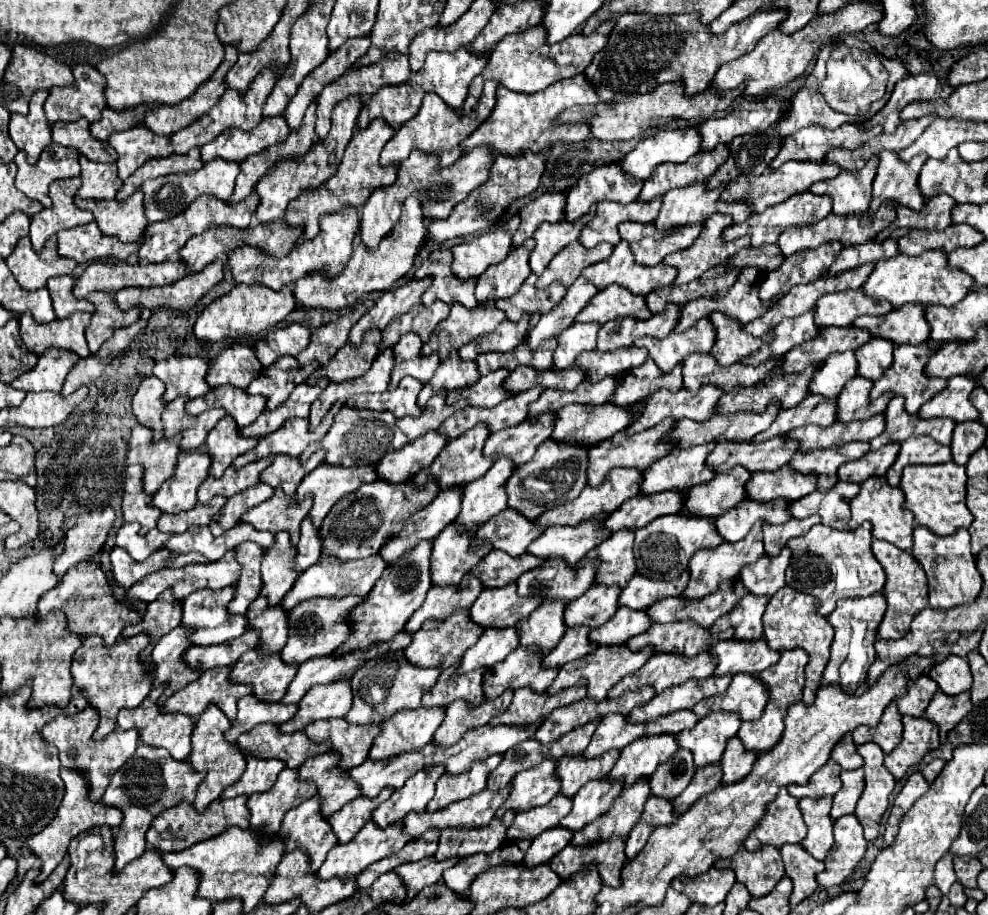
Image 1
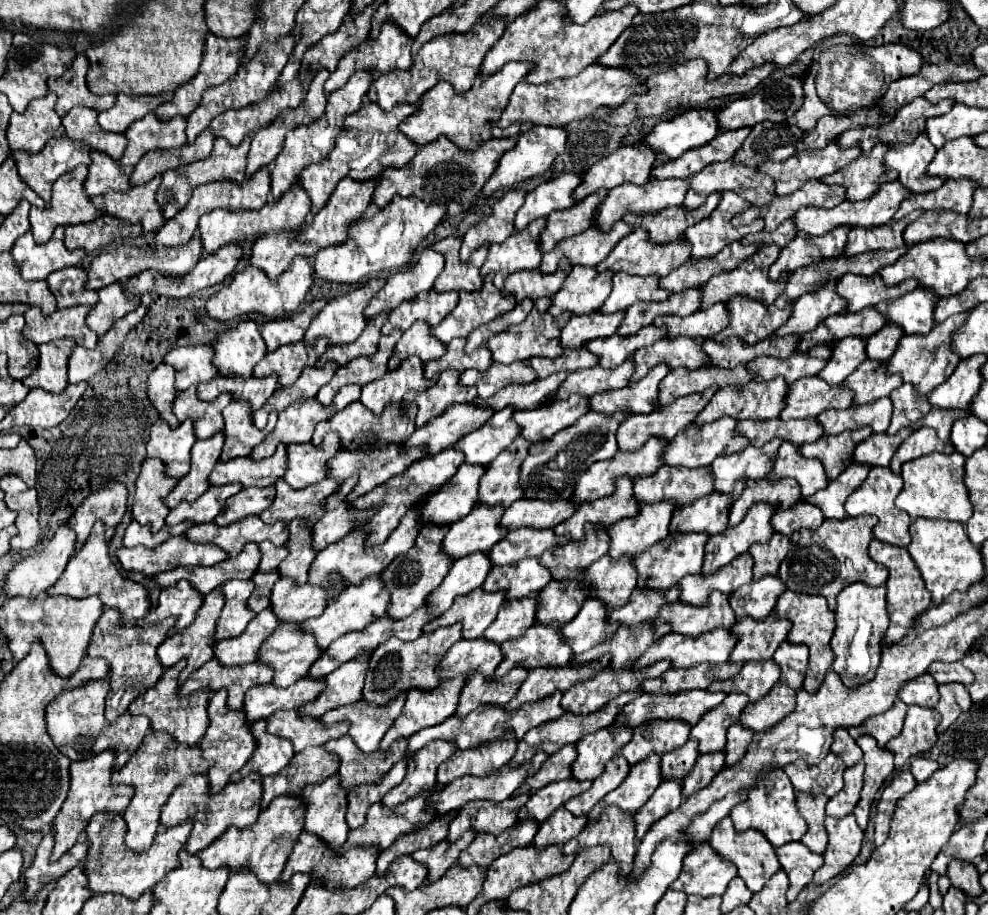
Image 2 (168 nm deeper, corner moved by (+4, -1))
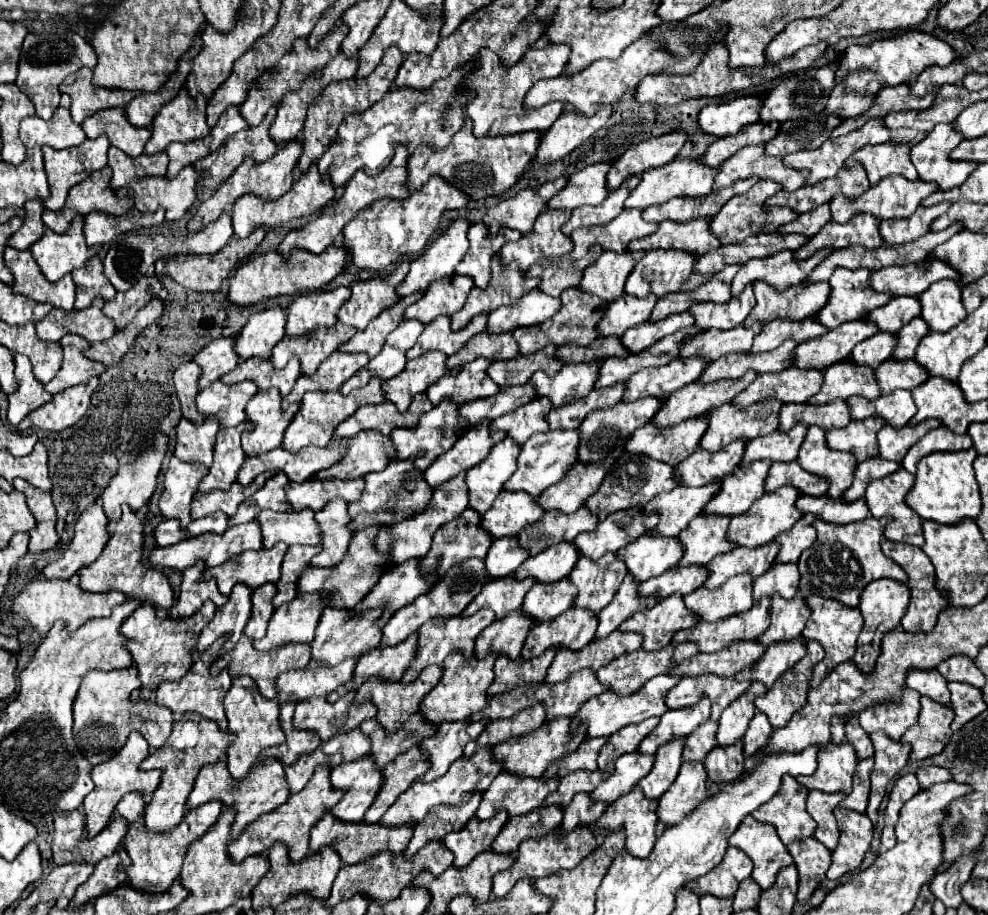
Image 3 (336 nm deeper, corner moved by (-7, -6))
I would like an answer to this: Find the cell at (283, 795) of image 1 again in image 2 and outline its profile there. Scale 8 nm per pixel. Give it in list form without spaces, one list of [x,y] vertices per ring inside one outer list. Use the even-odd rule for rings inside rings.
[[[323,746],[295,754],[289,766],[279,776],[263,778],[261,810],[265,810],[277,796],[299,796],[307,784],[319,784],[325,778],[331,778],[337,768],[337,758],[327,754]]]

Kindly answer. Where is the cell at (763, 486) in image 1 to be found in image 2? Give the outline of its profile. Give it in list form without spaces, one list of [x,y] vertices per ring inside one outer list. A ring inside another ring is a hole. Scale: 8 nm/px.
[[[789,442],[781,444],[781,448],[773,460],[771,472],[767,474],[767,480],[771,484],[775,484],[777,480],[783,480],[783,478],[797,480],[803,498],[807,498],[807,496],[815,494],[817,490],[821,490],[823,486],[827,486],[827,476],[825,476],[823,466],[819,464],[819,460],[803,458],[799,454],[799,450]]]

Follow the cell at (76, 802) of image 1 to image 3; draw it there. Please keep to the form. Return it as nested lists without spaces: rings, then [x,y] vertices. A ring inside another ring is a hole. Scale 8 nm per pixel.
[[[134,731],[130,733],[126,745],[122,747],[120,753],[116,753],[112,759],[96,765],[92,769],[92,779],[94,779],[94,791],[86,795],[84,803],[82,803],[82,809],[86,813],[86,829],[88,829],[88,837],[96,837],[108,823],[110,823],[110,817],[114,813],[114,807],[118,805],[118,801],[130,793],[130,791],[142,791],[144,795],[146,793],[154,793],[158,789],[158,783],[160,783],[160,771],[142,771],[138,765],[150,755],[150,745],[146,743],[146,739]]]

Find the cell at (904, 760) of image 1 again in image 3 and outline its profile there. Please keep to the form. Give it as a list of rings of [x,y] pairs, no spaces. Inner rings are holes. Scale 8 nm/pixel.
[[[920,697],[920,705],[918,721],[910,727],[910,731],[906,731],[906,735],[902,735],[902,743],[912,745],[910,761],[920,761],[942,753],[952,737],[950,723],[954,719],[954,711],[926,697]]]

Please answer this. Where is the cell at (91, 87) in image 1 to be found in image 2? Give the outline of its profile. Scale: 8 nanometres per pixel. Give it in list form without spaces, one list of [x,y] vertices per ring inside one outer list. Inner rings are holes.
[[[79,54],[73,64],[71,70],[67,70],[61,78],[51,78],[47,82],[49,90],[53,94],[57,94],[57,104],[55,104],[55,112],[63,118],[73,106],[87,106],[91,110],[103,112],[109,110],[115,102],[113,94],[105,94],[105,96],[95,96],[89,92],[87,88],[87,68],[89,62],[83,54]]]

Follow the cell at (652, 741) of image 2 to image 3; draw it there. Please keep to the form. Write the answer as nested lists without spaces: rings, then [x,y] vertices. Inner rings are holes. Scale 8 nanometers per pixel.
[[[702,699],[702,703],[696,703],[694,707],[666,711],[662,715],[660,723],[654,727],[654,731],[640,743],[638,751],[654,755],[662,743],[676,739],[676,737],[686,737],[706,719],[710,719],[710,701],[708,699]]]

